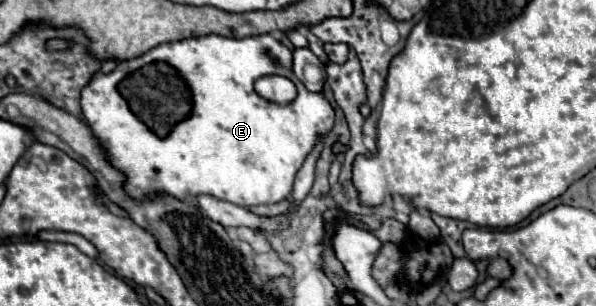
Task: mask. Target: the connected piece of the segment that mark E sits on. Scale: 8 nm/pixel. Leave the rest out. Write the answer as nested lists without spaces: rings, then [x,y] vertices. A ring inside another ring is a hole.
[[[205,36],[205,38],[189,38],[179,42],[159,44],[141,58],[123,60],[111,74],[97,74],[81,92],[81,106],[87,124],[91,126],[93,134],[109,146],[109,154],[113,154],[113,162],[129,174],[129,194],[145,194],[145,190],[169,190],[175,198],[183,196],[197,196],[209,194],[219,200],[237,204],[237,206],[257,206],[269,202],[281,202],[289,198],[293,190],[293,180],[301,164],[305,162],[305,154],[313,148],[313,138],[317,134],[327,134],[333,128],[333,108],[325,100],[323,94],[313,94],[305,90],[299,78],[293,78],[293,70],[289,70],[293,54],[287,46],[277,42],[273,36],[255,36],[255,38],[219,38],[219,36]],[[163,60],[171,66],[177,66],[179,74],[189,82],[193,90],[193,114],[179,122],[165,138],[155,136],[127,106],[123,96],[117,90],[117,84],[123,76],[139,70],[141,66]],[[261,76],[285,76],[297,86],[297,98],[289,104],[275,104],[261,98],[253,90],[253,82]]]

